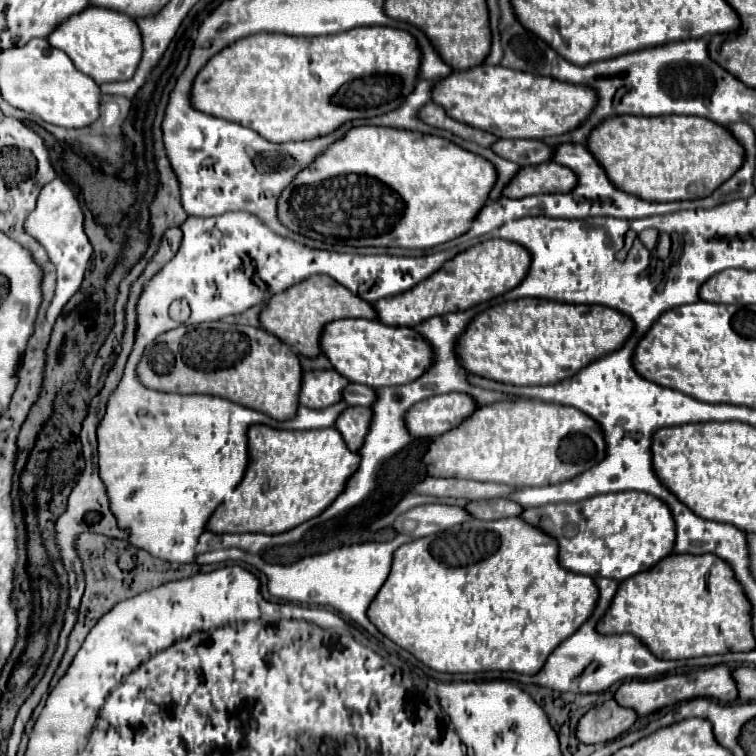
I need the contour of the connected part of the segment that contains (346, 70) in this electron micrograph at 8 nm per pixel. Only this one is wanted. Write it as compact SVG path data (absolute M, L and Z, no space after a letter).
M355 27L343 33L335 33L335 35L325 35L325 37L291 37L291 35L269 35L269 33L257 33L257 35L249 35L243 39L237 39L235 43L227 45L225 49L221 49L221 53L217 53L215 57L211 57L207 61L207 65L197 73L197 77L193 79L193 87L191 87L191 107L195 107L201 113L213 115L213 117L221 117L225 121L243 125L253 129L255 133L259 133L263 139L271 141L271 143L287 143L287 141L307 141L311 137L321 137L323 133L331 133L335 131L341 123L351 121L351 119L367 119L367 117L375 117L379 113L387 113L391 109L395 109L397 105L403 103L403 97L407 93L411 93L413 85L417 83L417 73L419 73L419 47L415 43L415 39L401 29L393 29L393 27Z

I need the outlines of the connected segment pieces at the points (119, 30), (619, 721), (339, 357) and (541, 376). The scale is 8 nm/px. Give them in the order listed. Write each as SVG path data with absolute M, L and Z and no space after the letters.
M89 5L79 15L71 15L63 23L59 23L47 37L49 45L61 49L71 57L71 61L89 75L95 83L111 83L111 81L127 81L133 77L139 57L141 57L141 33L135 21L123 13L115 13L113 9L103 9Z
M613 699L599 703L597 707L591 707L577 723L577 739L587 745L611 741L625 733L633 723L637 715L631 709L623 709Z
M369 319L331 321L323 327L319 345L339 375L373 389L415 381L431 367L431 347L419 333L409 327L389 327Z
M515 299L477 313L457 339L455 355L471 375L511 385L551 385L619 349L629 335L631 319L609 307Z

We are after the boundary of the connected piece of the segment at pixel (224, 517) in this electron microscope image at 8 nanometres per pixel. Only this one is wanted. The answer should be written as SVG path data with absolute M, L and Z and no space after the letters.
M251 425L247 429L247 445L247 471L233 495L209 517L205 529L211 533L283 533L293 529L327 509L359 465L359 455L347 449L335 427L283 431L267 425Z

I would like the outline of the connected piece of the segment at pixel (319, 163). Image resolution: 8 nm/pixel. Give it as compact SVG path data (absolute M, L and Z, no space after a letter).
M357 125L351 127L341 139L331 143L323 153L319 153L313 163L299 171L293 181L279 193L277 197L277 217L281 225L285 225L289 231L299 233L309 239L317 239L323 243L343 243L351 247L403 247L403 249L429 249L439 243L451 241L459 235L463 235L471 221L477 217L481 205L487 201L487 195L495 183L495 167L489 161L483 161L483 157L475 157L475 153L467 153L465 149L459 149L455 143L435 137L435 135L423 135L423 133L411 133L403 129L383 129L375 125Z

